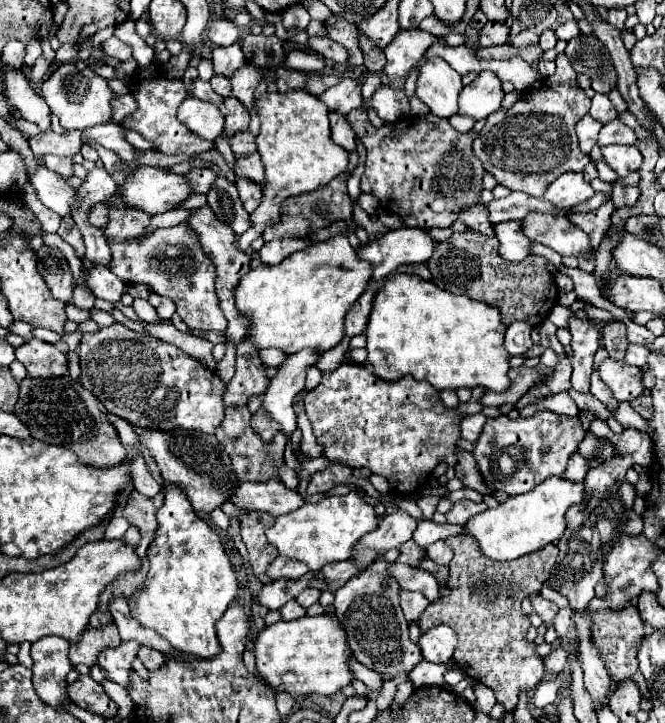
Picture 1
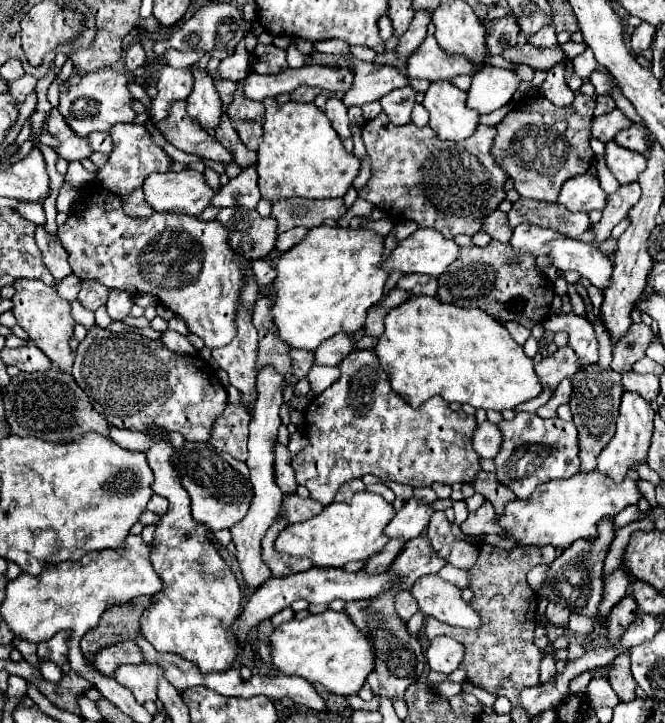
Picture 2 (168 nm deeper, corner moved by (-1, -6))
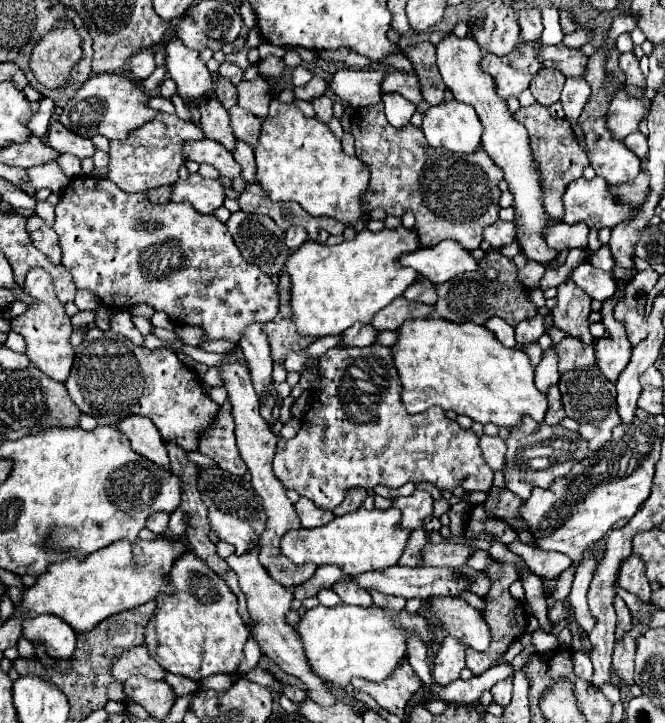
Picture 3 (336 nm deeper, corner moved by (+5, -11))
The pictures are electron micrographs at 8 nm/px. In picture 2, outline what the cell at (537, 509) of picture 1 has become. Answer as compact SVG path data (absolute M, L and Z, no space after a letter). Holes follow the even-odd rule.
M631 469L623 483L615 483L605 475L577 473L569 479L553 479L539 485L533 495L525 501L515 499L505 507L505 515L499 515L499 527L511 537L519 547L569 547L575 539L595 537L597 523L601 517L617 515L627 505L635 505L641 497L637 491L637 469Z

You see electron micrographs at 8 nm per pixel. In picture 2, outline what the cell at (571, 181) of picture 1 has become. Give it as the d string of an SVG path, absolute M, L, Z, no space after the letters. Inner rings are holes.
M577 175L563 183L557 199L569 211L589 213L593 209L603 211L605 207L605 191L599 187L597 177L593 175Z

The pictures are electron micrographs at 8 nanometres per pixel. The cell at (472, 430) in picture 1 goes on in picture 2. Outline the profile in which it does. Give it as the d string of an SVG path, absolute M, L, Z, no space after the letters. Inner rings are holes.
M491 421L477 425L473 433L473 449L477 451L477 455L485 459L493 459L499 447L501 447L501 431L497 429L497 425L493 425Z

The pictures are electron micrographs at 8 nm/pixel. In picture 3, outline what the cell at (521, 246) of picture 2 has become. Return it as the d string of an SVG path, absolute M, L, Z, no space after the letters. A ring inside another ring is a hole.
M557 222L555 226L549 226L545 232L545 240L551 248L555 248L557 252L561 250L571 250L571 248L587 248L587 236L589 236L589 228L587 224L565 224L565 222Z

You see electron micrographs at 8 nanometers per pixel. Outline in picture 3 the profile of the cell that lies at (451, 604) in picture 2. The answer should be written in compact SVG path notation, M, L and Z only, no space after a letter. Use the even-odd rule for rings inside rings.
M433 598L429 606L441 620L447 634L459 638L465 646L485 652L491 642L491 632L483 620L483 614L471 608L461 598Z

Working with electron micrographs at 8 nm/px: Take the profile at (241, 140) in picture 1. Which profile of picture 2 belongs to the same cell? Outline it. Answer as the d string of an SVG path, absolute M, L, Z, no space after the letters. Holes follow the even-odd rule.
M241 121L235 125L243 145L251 151L257 151L259 147L259 141L261 141L261 135L263 135L263 129L261 129L261 123L253 123L253 121Z

